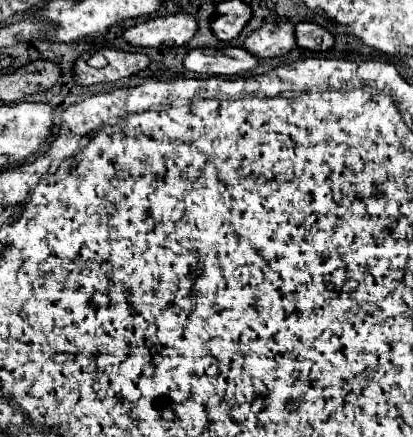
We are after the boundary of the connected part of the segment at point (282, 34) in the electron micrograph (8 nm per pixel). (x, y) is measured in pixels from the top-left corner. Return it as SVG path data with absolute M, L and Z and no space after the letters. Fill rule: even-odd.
M275 22L275 24L263 24L255 32L251 32L243 46L253 56L265 58L279 58L285 56L289 50L293 50L295 44L295 26L287 22Z

